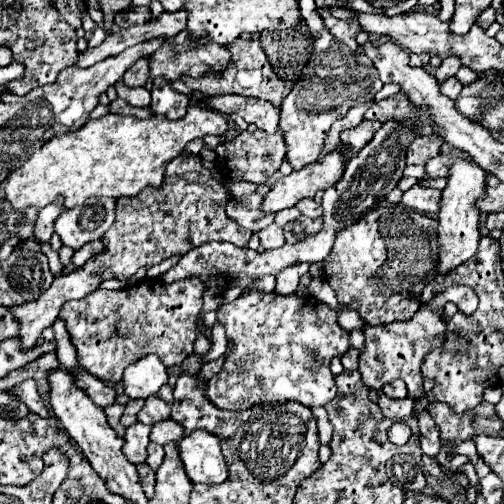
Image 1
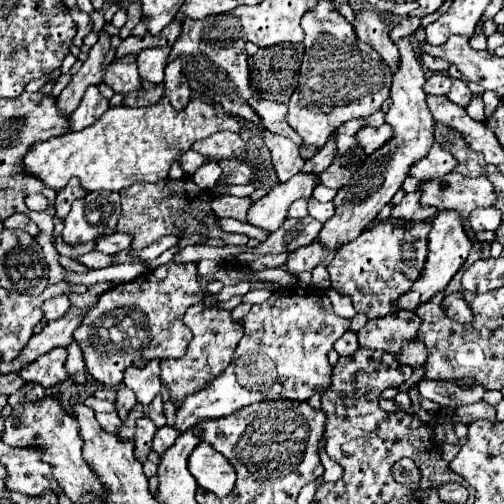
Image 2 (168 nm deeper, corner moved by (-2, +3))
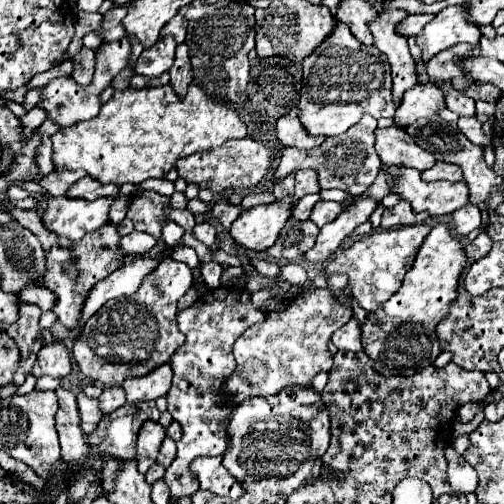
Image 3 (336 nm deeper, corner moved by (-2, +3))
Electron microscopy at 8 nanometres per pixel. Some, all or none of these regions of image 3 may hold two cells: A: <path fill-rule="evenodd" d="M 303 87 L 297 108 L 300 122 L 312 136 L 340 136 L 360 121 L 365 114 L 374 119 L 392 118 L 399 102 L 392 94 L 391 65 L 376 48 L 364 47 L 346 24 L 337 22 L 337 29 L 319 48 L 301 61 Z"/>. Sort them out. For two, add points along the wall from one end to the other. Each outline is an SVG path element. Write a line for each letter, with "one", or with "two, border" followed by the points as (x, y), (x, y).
A: one

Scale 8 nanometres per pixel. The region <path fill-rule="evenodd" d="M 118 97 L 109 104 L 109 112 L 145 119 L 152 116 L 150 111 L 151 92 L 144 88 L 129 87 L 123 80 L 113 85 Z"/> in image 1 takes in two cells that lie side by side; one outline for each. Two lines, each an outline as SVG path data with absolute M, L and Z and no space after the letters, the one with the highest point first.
M117 80L113 85L116 89L117 98L125 100L130 106L146 108L151 102L151 92L144 88L129 87L124 84L123 80Z
M116 98L111 104L109 104L109 112L112 114L122 114L128 116L135 116L136 118L145 119L152 116L152 111L150 107L140 108L135 106L130 106L125 100L121 98Z

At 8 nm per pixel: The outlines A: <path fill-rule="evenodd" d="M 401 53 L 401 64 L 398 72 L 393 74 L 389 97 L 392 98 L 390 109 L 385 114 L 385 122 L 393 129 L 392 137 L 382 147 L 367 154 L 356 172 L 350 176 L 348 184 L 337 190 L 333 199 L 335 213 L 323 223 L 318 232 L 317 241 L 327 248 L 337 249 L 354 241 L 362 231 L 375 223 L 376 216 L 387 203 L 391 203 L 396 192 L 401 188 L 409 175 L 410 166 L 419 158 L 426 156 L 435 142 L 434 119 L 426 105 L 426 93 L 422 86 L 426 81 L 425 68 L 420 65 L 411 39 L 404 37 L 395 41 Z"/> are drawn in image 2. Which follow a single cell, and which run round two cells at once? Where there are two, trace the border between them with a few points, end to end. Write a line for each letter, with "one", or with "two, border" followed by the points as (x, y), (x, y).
A: one

